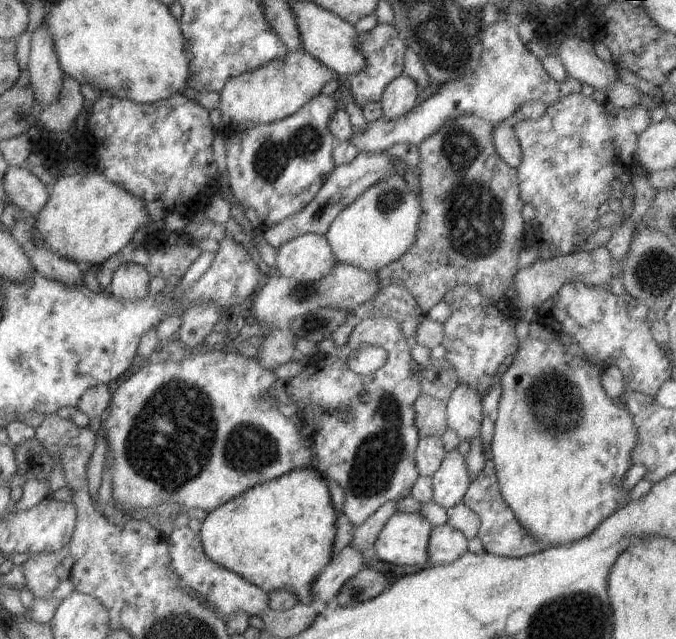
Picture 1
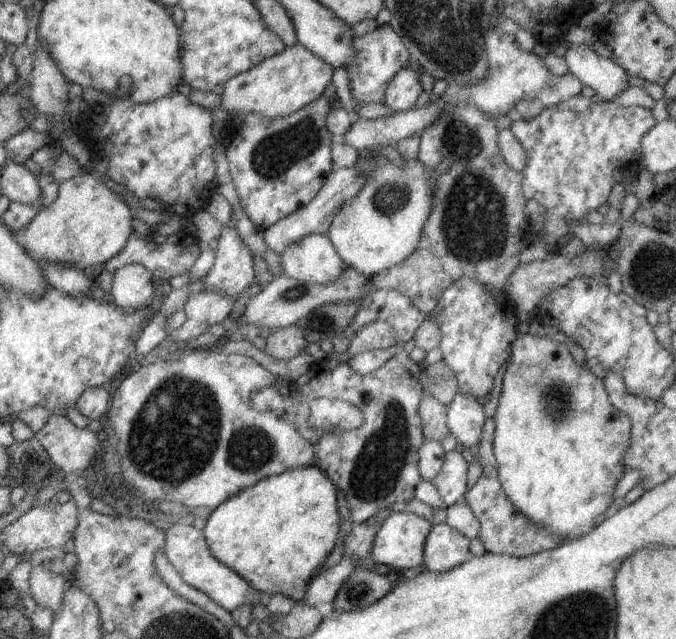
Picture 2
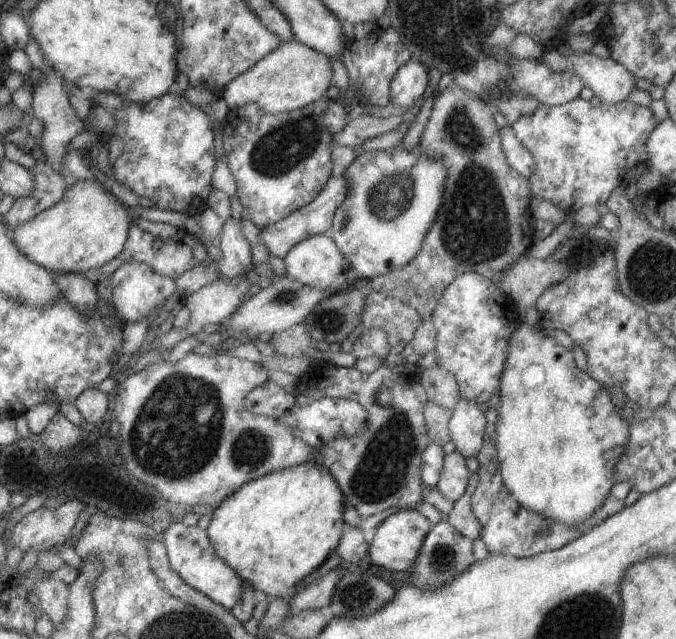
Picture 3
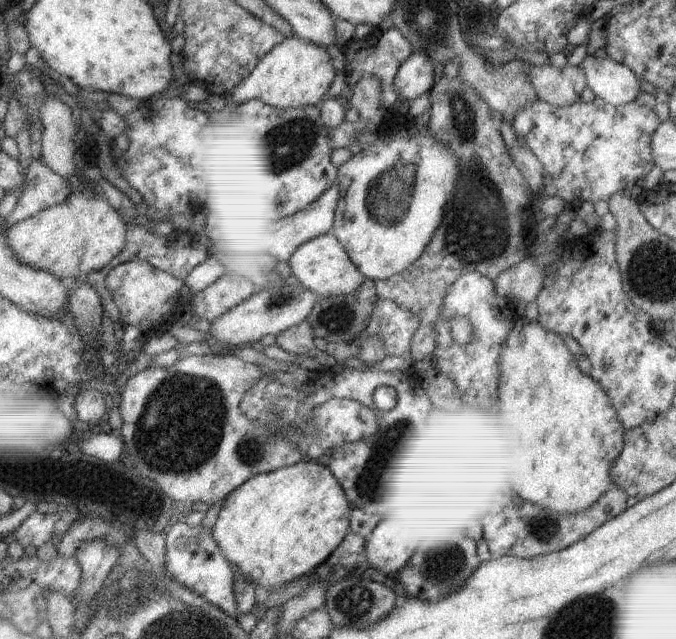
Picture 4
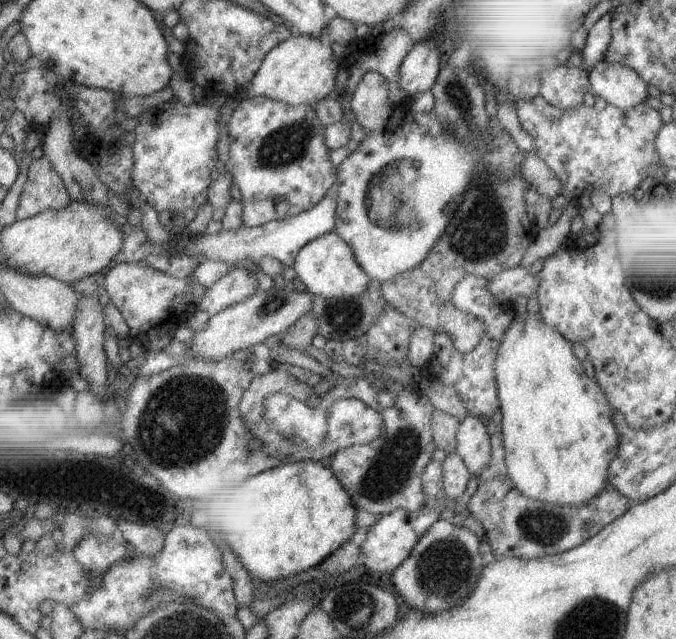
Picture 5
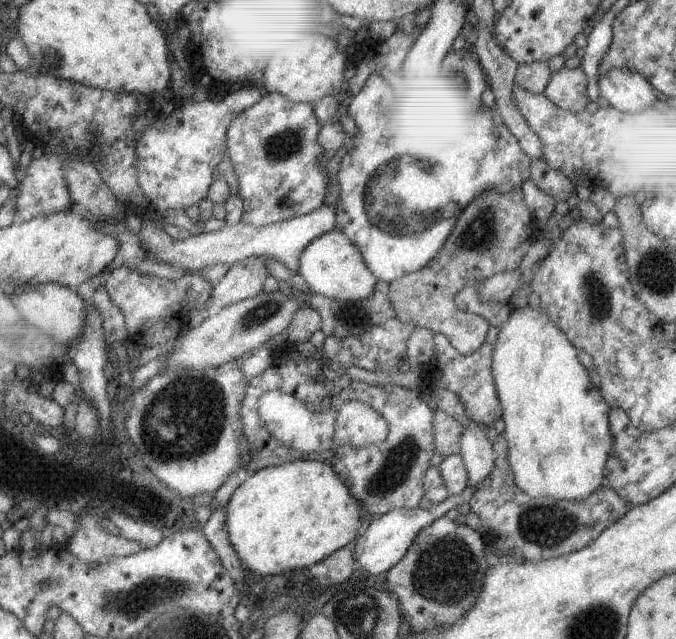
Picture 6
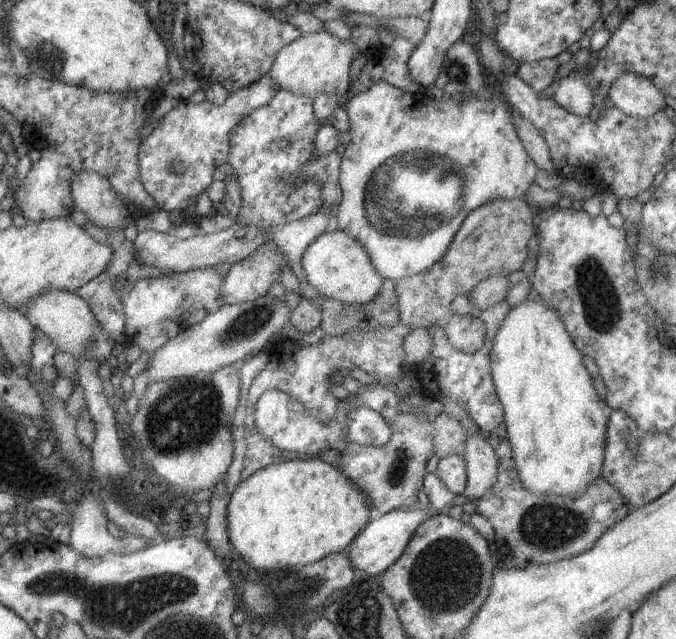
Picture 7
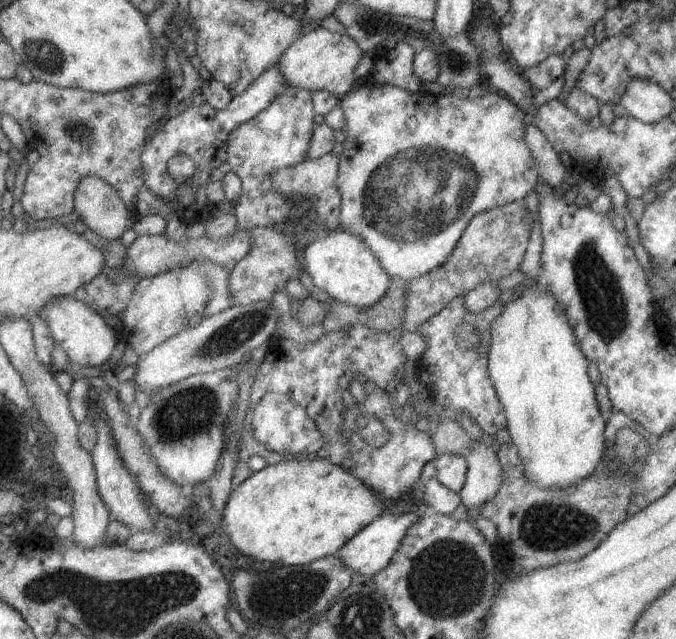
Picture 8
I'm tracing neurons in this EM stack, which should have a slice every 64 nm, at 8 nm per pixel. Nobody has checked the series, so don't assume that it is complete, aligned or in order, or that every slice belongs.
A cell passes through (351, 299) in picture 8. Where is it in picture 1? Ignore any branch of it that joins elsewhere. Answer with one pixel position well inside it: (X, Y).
(307, 258)

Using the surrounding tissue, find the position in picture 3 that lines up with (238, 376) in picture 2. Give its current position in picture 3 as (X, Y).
(238, 376)

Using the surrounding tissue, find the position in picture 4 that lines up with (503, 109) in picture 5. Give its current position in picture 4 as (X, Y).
(503, 109)

